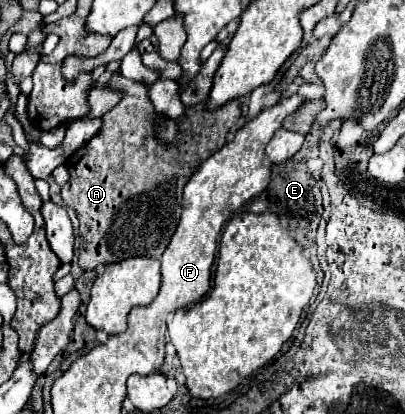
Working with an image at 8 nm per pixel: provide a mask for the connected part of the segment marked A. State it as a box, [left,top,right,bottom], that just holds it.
[62,70,242,270]

